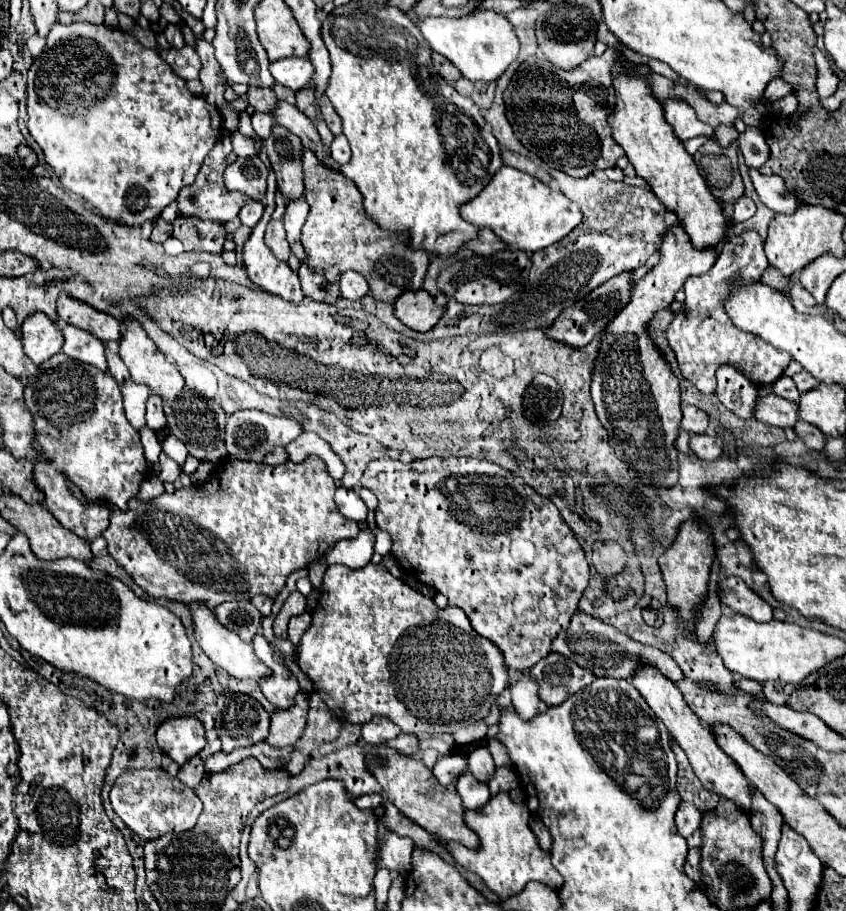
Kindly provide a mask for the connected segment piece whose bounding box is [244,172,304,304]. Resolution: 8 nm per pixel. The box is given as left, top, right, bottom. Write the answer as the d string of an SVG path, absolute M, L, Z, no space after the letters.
M270 172L270 174L268 174L268 186L266 186L266 198L264 198L264 214L262 214L260 222L252 228L252 236L248 238L248 242L246 242L246 246L244 246L244 266L246 266L248 278L250 278L258 288L262 288L264 292L276 294L276 296L280 296L282 300L300 304L300 302L304 300L304 292L302 292L302 288L300 288L298 276L290 270L290 266L288 266L286 262L278 262L278 260L274 258L274 254L270 252L270 248L264 244L266 224L270 222L270 216L272 216L272 212L274 212L274 208L276 208L274 196L276 196L276 182L274 182L274 174Z

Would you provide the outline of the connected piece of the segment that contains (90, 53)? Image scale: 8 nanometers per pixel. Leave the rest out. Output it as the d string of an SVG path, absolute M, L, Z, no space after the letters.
M56 22L48 34L46 48L36 56L32 68L28 70L28 130L34 136L34 140L40 144L46 156L46 164L50 164L62 184L64 190L80 194L86 202L92 204L96 212L100 212L106 218L122 220L128 226L140 226L146 220L154 220L160 216L160 212L178 198L178 192L184 186L190 186L200 170L200 162L206 158L206 154L212 150L220 136L222 128L222 116L220 110L206 102L202 96L194 96L186 88L186 80L176 76L172 68L160 58L158 50L144 48L132 34L120 30L120 28L108 28L104 24L90 24L90 22L74 22L70 26L64 26Z

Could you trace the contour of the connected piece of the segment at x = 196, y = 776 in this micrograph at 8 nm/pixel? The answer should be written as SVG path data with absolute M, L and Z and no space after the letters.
M199 755L190 758L188 762L184 762L178 770L180 782L192 789L196 788L196 784L200 782L202 776L204 776L204 760Z

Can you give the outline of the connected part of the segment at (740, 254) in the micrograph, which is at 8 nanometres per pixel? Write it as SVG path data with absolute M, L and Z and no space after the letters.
M744 230L742 234L728 238L716 264L706 274L690 276L686 280L686 312L676 314L674 322L666 330L666 336L676 352L682 376L688 378L700 392L712 394L716 390L716 370L722 364L736 366L736 370L750 378L756 386L774 384L790 364L790 354L776 350L754 334L744 334L724 310L724 298L732 290L732 282L760 282L760 274L766 266L768 260L764 254L764 240L756 230Z

